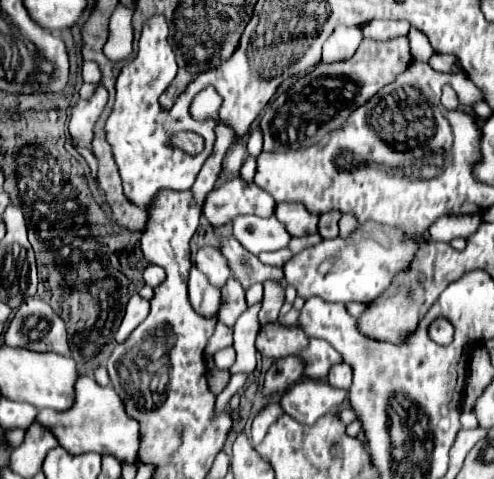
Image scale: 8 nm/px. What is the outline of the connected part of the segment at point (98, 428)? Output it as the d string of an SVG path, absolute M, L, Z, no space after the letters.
M78 375L74 383L74 407L68 411L38 411L38 423L48 427L60 447L64 447L72 455L80 453L100 453L100 455L114 455L118 461L136 463L138 457L138 423L130 419L124 411L124 403L120 395L112 387L100 387L94 379L86 375Z

